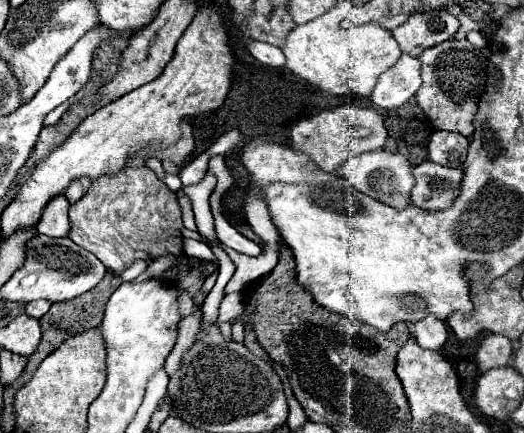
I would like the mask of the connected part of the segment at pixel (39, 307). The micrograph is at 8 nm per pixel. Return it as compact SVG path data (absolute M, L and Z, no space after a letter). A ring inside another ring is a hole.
M30 301L30 303L26 303L26 315L30 315L30 317L34 317L34 319L40 319L48 309L50 309L50 301Z

